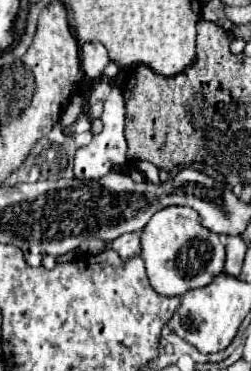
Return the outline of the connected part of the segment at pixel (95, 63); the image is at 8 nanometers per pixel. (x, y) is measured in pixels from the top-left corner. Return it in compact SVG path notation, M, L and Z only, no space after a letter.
M83 44L81 46L81 70L87 78L101 78L105 66L109 64L109 56L103 44Z

